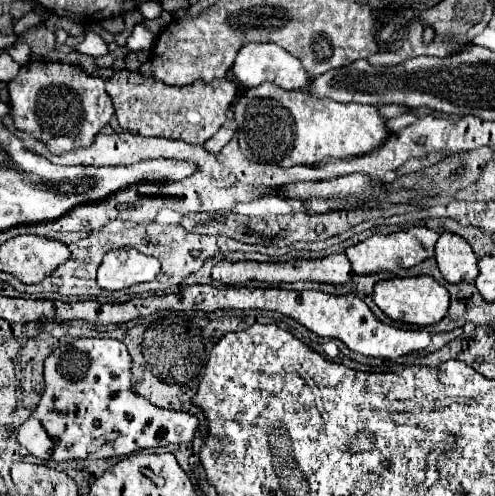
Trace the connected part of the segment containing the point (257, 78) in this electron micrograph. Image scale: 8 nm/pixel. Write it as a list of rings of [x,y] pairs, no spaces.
[[[248,42],[246,46],[242,46],[234,60],[232,72],[236,80],[246,88],[260,86],[262,82],[274,82],[284,90],[306,90],[306,86],[310,86],[312,80],[306,74],[302,62],[298,62],[298,58],[294,58],[288,50],[282,50],[282,46],[276,46],[274,42]]]

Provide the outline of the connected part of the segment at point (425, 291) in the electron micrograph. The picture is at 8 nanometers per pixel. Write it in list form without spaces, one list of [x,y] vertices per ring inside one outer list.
[[[416,276],[416,278],[390,278],[380,280],[374,286],[374,302],[376,306],[392,320],[416,324],[416,326],[428,326],[440,322],[450,306],[450,294],[442,284],[438,284],[430,276]]]

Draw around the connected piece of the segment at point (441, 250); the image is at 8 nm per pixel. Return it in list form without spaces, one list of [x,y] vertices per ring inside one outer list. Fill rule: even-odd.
[[[444,232],[436,242],[436,262],[446,282],[474,282],[478,276],[478,258],[466,240]]]

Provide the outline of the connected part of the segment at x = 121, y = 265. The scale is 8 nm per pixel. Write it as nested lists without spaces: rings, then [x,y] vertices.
[[[134,248],[110,250],[100,268],[98,284],[106,290],[122,290],[132,284],[150,282],[160,272],[160,262]]]

